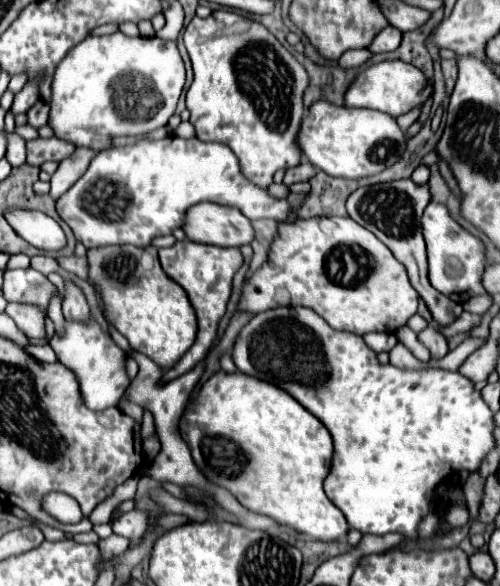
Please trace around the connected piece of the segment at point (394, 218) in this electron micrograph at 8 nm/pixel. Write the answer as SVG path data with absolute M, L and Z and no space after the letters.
M410 178L408 180L394 180L388 184L376 184L376 186L362 186L356 192L350 194L346 208L352 220L368 228L372 234L376 234L390 250L392 254L406 266L412 286L418 290L422 300L426 302L428 310L432 312L432 318L446 326L456 316L462 314L462 304L452 302L448 296L442 296L432 288L428 282L428 268L426 268L426 246L420 232L420 220L422 212L430 202L430 190L428 184L416 184Z

